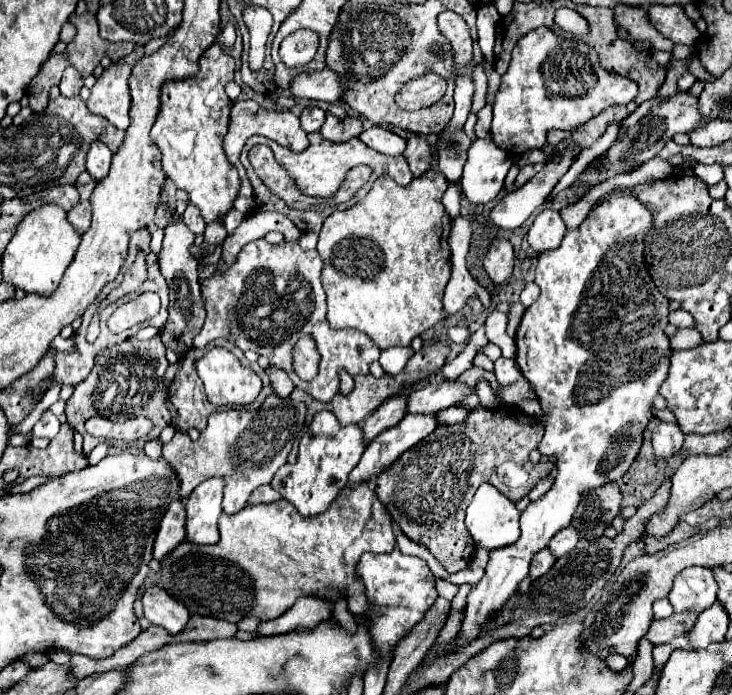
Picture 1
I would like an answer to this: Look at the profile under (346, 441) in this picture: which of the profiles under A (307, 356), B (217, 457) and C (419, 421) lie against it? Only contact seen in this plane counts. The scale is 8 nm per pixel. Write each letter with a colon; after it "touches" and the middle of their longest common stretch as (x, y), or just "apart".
A: apart
B: touches (276, 471)
C: touches (356, 463)

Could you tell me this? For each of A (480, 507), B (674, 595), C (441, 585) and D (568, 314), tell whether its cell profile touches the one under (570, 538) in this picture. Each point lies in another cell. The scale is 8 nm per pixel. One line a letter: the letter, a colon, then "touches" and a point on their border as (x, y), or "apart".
A: apart
B: apart
C: apart
D: touches (556, 533)

